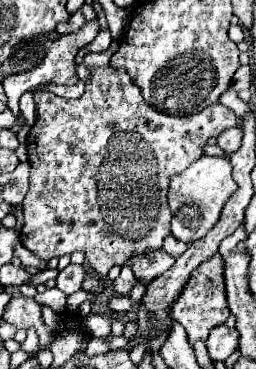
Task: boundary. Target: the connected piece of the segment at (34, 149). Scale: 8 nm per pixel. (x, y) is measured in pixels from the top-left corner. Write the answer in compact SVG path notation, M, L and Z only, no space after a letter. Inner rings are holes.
M103 65L87 67L87 71L89 79L85 83L85 93L79 99L63 99L47 89L35 91L37 121L27 137L31 187L21 203L25 225L19 237L21 243L43 261L83 251L89 267L99 277L105 277L113 265L123 265L133 255L163 245L163 239L171 233L171 211L167 205L171 175L195 163L203 155L201 147L205 141L235 127L237 117L221 103L191 117L171 117L159 113L141 99L141 89L133 83L125 67L115 69Z

